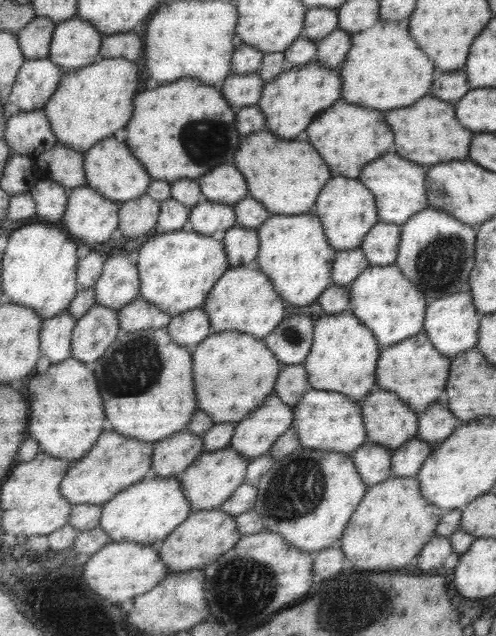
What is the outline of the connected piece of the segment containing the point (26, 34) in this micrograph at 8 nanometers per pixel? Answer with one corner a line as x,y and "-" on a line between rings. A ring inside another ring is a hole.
36,16
16,34
19,48
26,60
47,58
55,27
52,20

